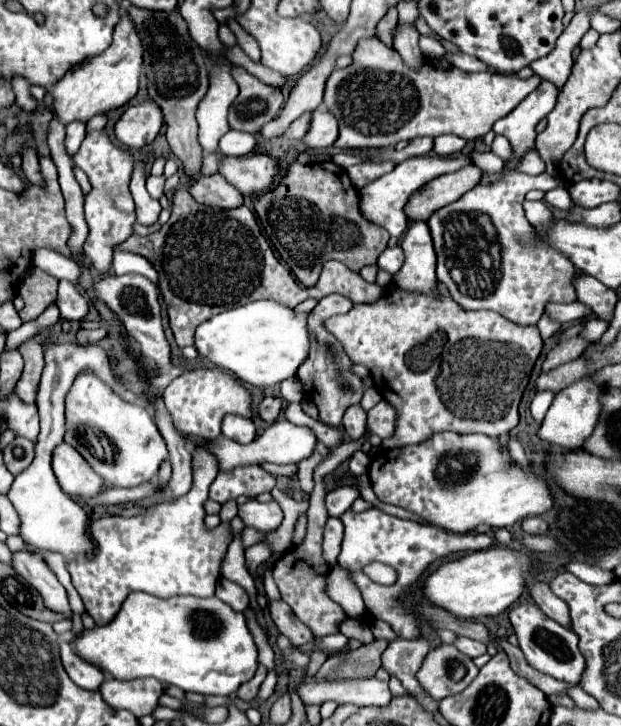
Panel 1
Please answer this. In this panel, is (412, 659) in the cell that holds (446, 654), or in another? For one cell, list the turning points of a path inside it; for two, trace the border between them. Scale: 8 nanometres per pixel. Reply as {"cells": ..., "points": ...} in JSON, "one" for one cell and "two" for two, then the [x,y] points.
{"cells":"two","points":[[431,650],[424,657],[424,662],[416,673],[416,679],[420,682],[422,689],[438,702]]}

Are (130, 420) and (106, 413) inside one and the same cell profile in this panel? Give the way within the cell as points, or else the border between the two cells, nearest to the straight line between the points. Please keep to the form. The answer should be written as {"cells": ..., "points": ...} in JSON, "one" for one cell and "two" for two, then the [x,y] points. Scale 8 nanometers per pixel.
{"cells":"one","points":[[118,418]]}

